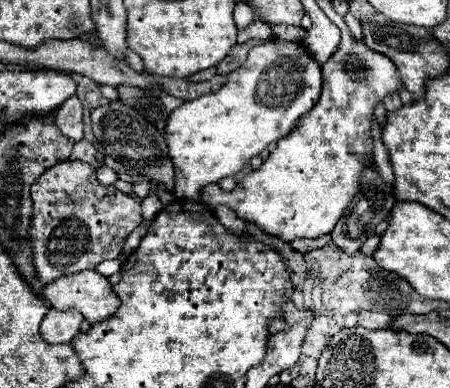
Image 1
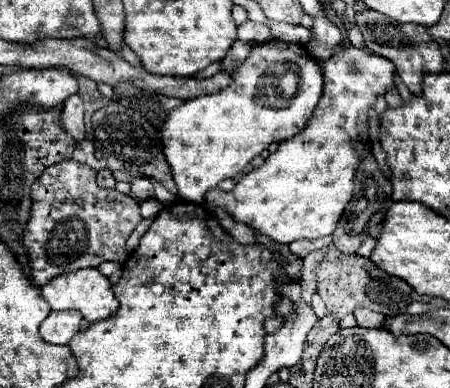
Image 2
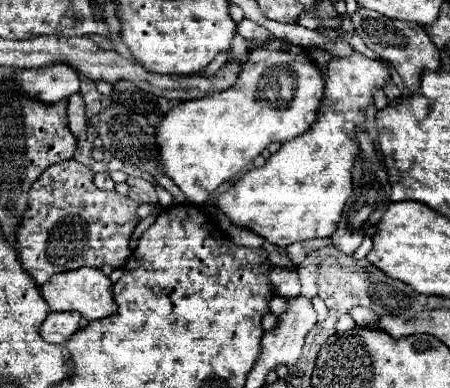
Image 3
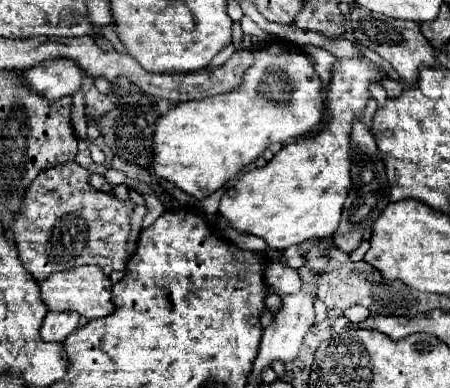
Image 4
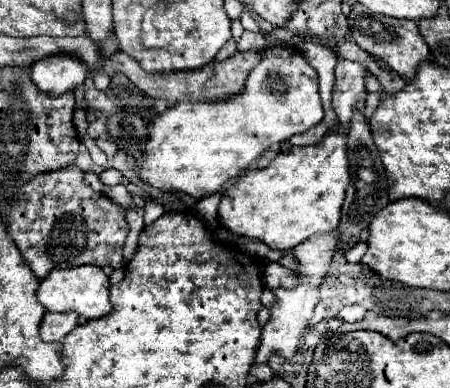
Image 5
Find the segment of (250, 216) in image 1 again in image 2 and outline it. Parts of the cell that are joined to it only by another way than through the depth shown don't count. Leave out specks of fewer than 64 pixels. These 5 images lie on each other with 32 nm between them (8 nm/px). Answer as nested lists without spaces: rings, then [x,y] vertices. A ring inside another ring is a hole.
[[[342,26],[342,34],[344,40],[340,52],[322,64],[324,92],[304,132],[298,132],[298,136],[292,136],[292,140],[282,140],[278,144],[278,150],[272,152],[260,168],[242,176],[240,182],[234,186],[234,190],[222,192],[220,188],[212,188],[212,192],[208,192],[204,200],[210,208],[222,206],[234,216],[234,220],[240,220],[282,244],[290,244],[302,238],[320,238],[334,232],[348,200],[352,200],[360,160],[364,160],[364,156],[370,154],[368,110],[374,106],[378,96],[384,96],[386,92],[396,88],[396,80],[394,80],[396,68],[392,68],[392,62],[384,56],[376,56],[372,52],[364,52],[362,48],[356,48],[348,40],[348,32],[344,26]]]

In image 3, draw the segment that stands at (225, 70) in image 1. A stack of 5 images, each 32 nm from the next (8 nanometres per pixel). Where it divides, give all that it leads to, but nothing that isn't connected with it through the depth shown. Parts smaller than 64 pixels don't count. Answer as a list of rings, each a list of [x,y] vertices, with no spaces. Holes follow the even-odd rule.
[[[236,34],[234,42],[232,42],[232,48],[230,48],[230,58],[228,58],[228,62],[226,62],[226,64],[230,64],[230,60],[234,60],[234,58],[244,58],[248,52],[250,52],[248,42],[246,42],[246,40],[242,40],[242,38]]]

